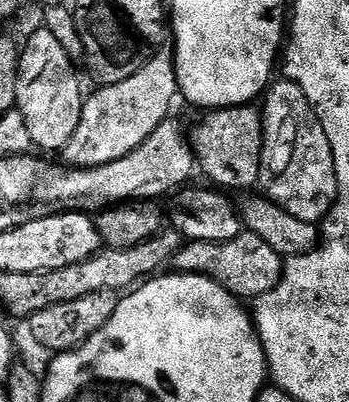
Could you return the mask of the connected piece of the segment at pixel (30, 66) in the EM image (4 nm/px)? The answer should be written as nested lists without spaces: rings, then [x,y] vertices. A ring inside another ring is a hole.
[[[38,29],[23,43],[16,110],[20,111],[23,121],[27,121],[27,133],[31,133],[34,148],[61,153],[67,141],[71,141],[71,133],[75,133],[75,125],[79,125],[83,102],[76,69],[58,38],[44,29]]]

